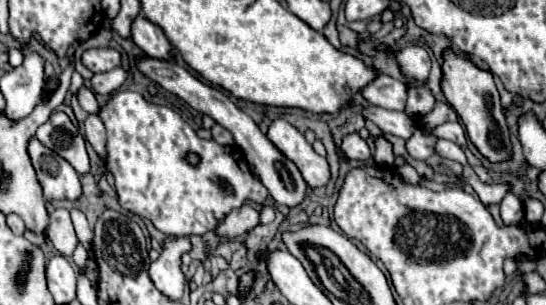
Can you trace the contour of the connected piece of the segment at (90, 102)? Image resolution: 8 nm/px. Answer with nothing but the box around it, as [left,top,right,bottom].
[77,85,99,113]

